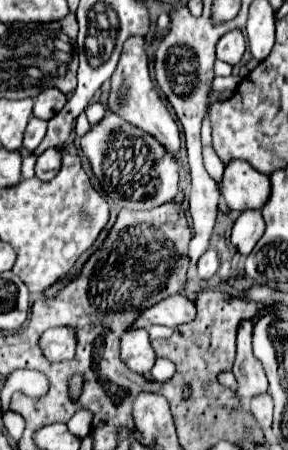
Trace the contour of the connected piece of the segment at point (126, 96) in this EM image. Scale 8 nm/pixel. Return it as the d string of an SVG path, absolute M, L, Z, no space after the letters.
M131 37L123 45L119 65L117 65L115 73L111 75L111 97L107 101L107 107L109 107L109 111L121 115L125 121L129 121L129 123L141 127L143 131L151 133L153 137L157 137L173 155L179 155L179 129L151 83L143 37Z

